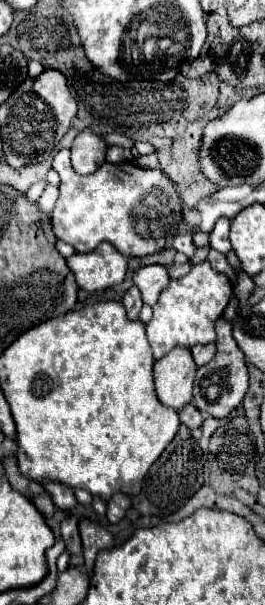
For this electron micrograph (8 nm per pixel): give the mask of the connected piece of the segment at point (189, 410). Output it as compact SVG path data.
M193 403L185 405L185 407L179 411L179 417L181 417L181 423L185 423L189 429L197 429L197 427L201 427L201 423L203 423L203 415L201 415L201 411L199 411Z

